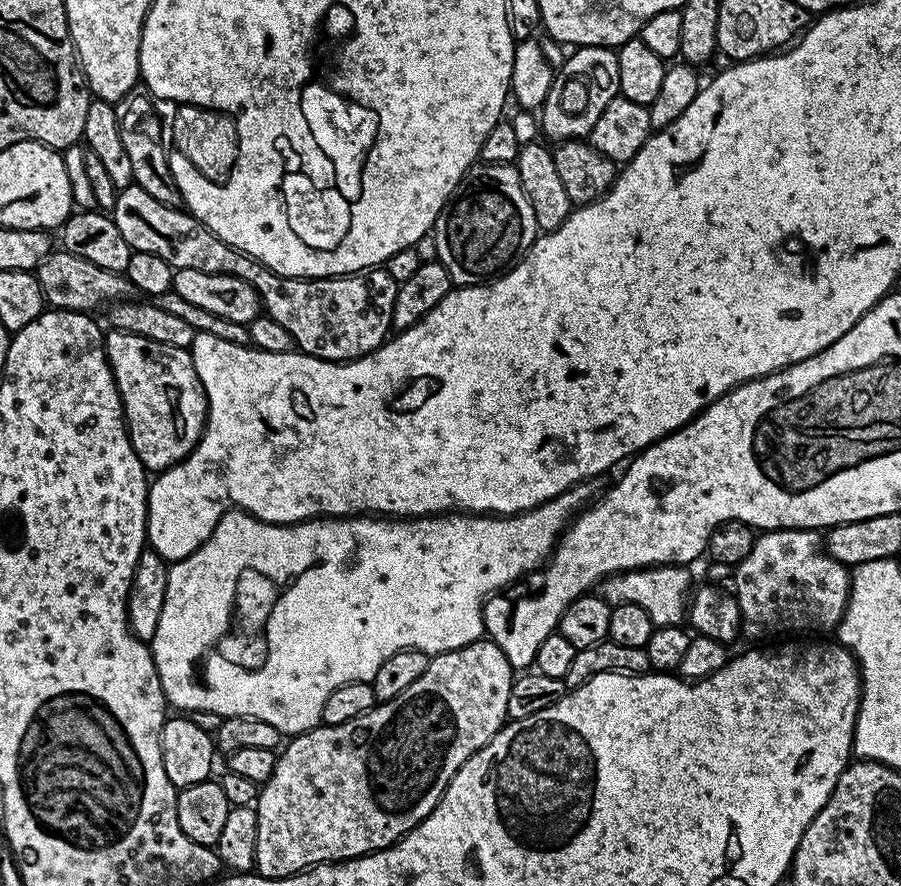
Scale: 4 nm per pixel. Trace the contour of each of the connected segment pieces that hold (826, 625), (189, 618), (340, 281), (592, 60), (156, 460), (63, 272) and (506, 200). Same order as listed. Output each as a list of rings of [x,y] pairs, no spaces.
[[[773,528],[764,530],[759,533],[754,542],[754,550],[750,550],[750,554],[746,554],[746,558],[742,558],[740,564],[735,565],[734,580],[736,576],[736,588],[734,587],[734,595],[738,606],[740,607],[740,618],[742,621],[742,632],[747,636],[780,636],[783,632],[828,632],[831,633],[840,625],[840,619],[844,616],[844,611],[848,605],[848,595],[852,589],[852,577],[850,575],[849,565],[838,562],[828,552],[825,541],[822,539],[821,533],[816,530],[807,528]]]
[[[577,486],[570,492],[564,492],[560,496],[555,496],[552,500],[548,500],[545,504],[540,504],[537,508],[532,508],[529,512],[517,512],[515,516],[494,516],[491,514],[433,514],[419,518],[381,518],[376,514],[365,514],[351,518],[317,518],[315,520],[303,520],[300,524],[267,524],[258,518],[254,518],[248,512],[241,512],[239,510],[228,511],[227,514],[220,519],[218,526],[214,526],[210,538],[206,538],[206,542],[202,542],[202,546],[197,552],[175,561],[168,570],[166,602],[162,602],[162,618],[158,618],[158,630],[154,634],[154,638],[150,641],[152,657],[156,663],[158,678],[162,682],[165,701],[167,701],[171,707],[173,704],[176,710],[183,710],[188,714],[196,714],[192,712],[213,712],[216,718],[226,716],[248,716],[252,720],[254,718],[262,718],[262,722],[270,722],[270,726],[274,726],[281,734],[288,738],[299,736],[302,732],[310,731],[311,728],[315,728],[321,723],[320,715],[322,714],[322,706],[326,706],[326,698],[330,698],[330,694],[334,689],[338,686],[346,686],[346,682],[358,682],[359,680],[372,681],[374,674],[378,674],[378,666],[382,666],[382,662],[386,662],[386,658],[390,658],[390,654],[398,654],[398,650],[406,650],[407,648],[416,648],[420,652],[427,652],[429,654],[439,654],[441,652],[449,652],[450,650],[458,650],[462,646],[473,644],[475,640],[481,639],[481,637],[485,635],[485,602],[488,601],[490,596],[497,595],[501,590],[515,584],[516,581],[521,579],[525,574],[535,572],[537,568],[541,567],[541,565],[547,561],[548,557],[552,555],[566,525],[569,523],[570,517],[573,515],[572,508],[577,507],[576,509],[579,509],[581,507],[580,499],[584,496],[584,490],[583,487]]]
[[[134,182],[130,187],[117,191],[116,201],[110,210],[110,215],[112,221],[118,226],[118,231],[122,233],[122,238],[126,238],[133,252],[158,254],[158,258],[163,258],[174,270],[177,268],[202,270],[202,274],[226,274],[234,278],[242,278],[242,282],[250,282],[250,286],[254,286],[254,290],[260,295],[263,315],[274,318],[274,322],[279,322],[289,332],[293,345],[308,356],[341,362],[357,360],[370,354],[389,339],[394,314],[394,298],[398,285],[394,278],[390,278],[387,267],[365,268],[362,272],[350,272],[346,276],[315,278],[280,276],[277,272],[270,271],[265,264],[258,262],[254,257],[239,252],[225,240],[215,236],[191,212],[183,207],[171,208],[158,202],[158,198],[146,194],[146,190],[142,190]]]
[[[589,46],[577,47],[573,52],[576,53],[561,68],[559,65],[553,75],[550,94],[546,94],[544,107],[538,112],[539,127],[552,142],[591,137],[594,122],[598,122],[602,110],[606,110],[612,99],[620,95],[618,58],[613,49]]]
[[[112,330],[104,337],[104,353],[116,379],[134,454],[138,454],[145,469],[159,474],[186,459],[196,449],[208,420],[208,399],[192,365],[191,351]]]
[[[63,250],[48,253],[34,274],[40,280],[45,301],[53,309],[65,312],[95,313],[95,308],[111,306],[122,300],[131,300],[137,295],[134,285],[128,281],[127,275],[102,270],[102,266],[94,266],[94,262],[86,262],[86,258],[78,258],[78,254],[70,254]]]
[[[480,162],[470,169],[454,190],[451,200],[438,214],[434,235],[436,237],[436,259],[442,266],[446,266],[453,285],[482,284],[504,275],[523,257],[538,235],[534,222],[534,210],[530,210],[530,202],[522,190],[522,182],[518,178],[515,164]]]

